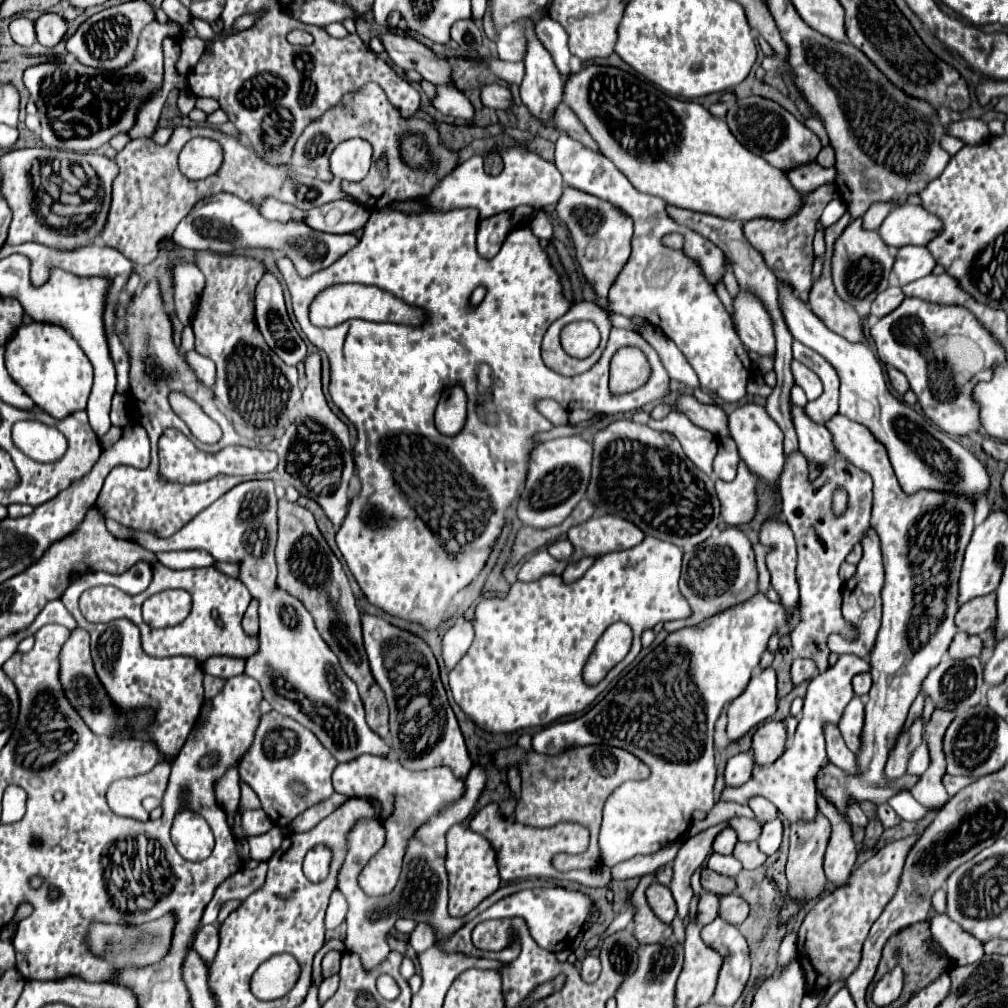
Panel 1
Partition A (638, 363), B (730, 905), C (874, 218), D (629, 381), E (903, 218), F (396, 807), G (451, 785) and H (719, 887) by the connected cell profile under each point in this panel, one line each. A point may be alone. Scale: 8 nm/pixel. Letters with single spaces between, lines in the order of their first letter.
A D
B
C
E
F G
H

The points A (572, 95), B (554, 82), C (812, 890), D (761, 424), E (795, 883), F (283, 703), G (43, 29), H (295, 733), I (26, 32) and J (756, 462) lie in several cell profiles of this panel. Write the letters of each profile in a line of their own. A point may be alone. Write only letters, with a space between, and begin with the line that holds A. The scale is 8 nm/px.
A
B
C E
D J
F
G
H
I

